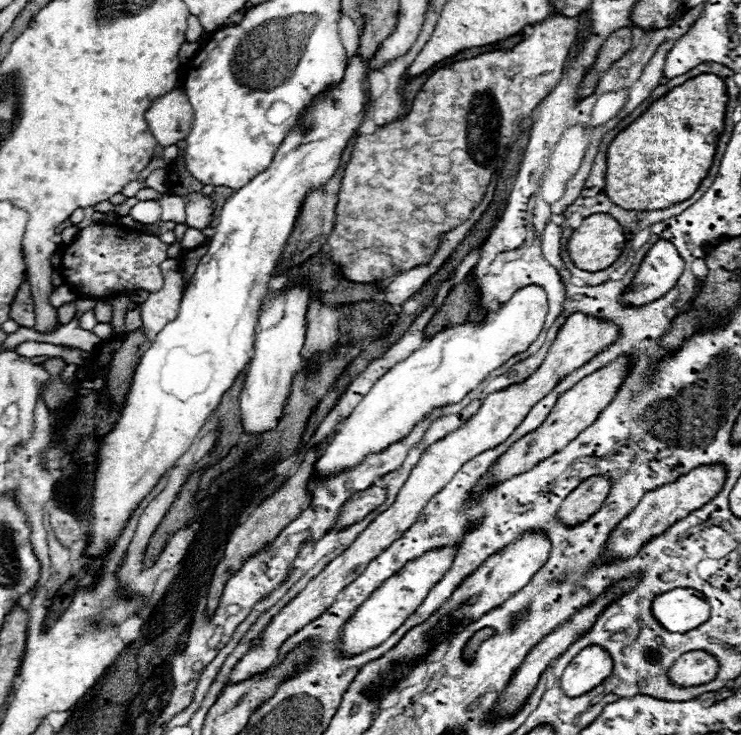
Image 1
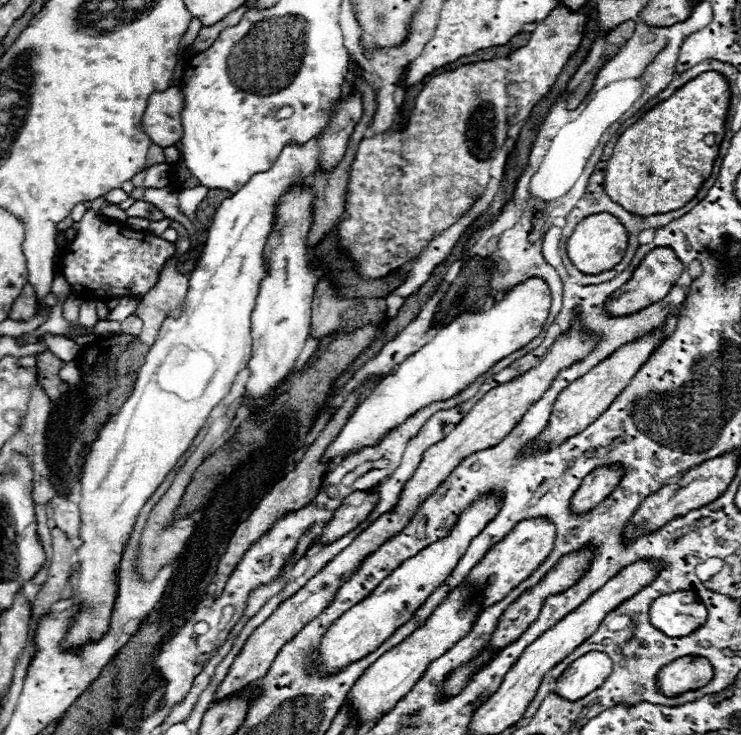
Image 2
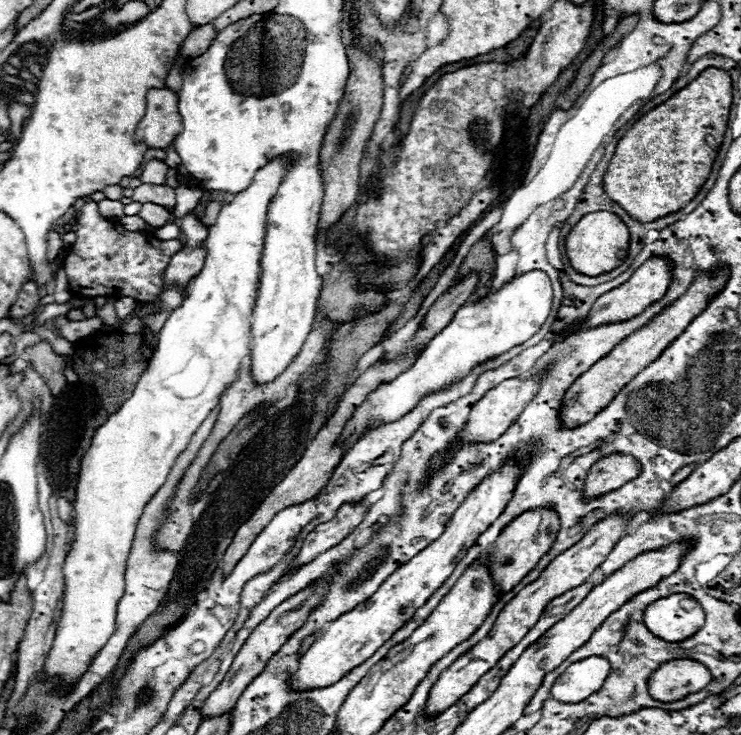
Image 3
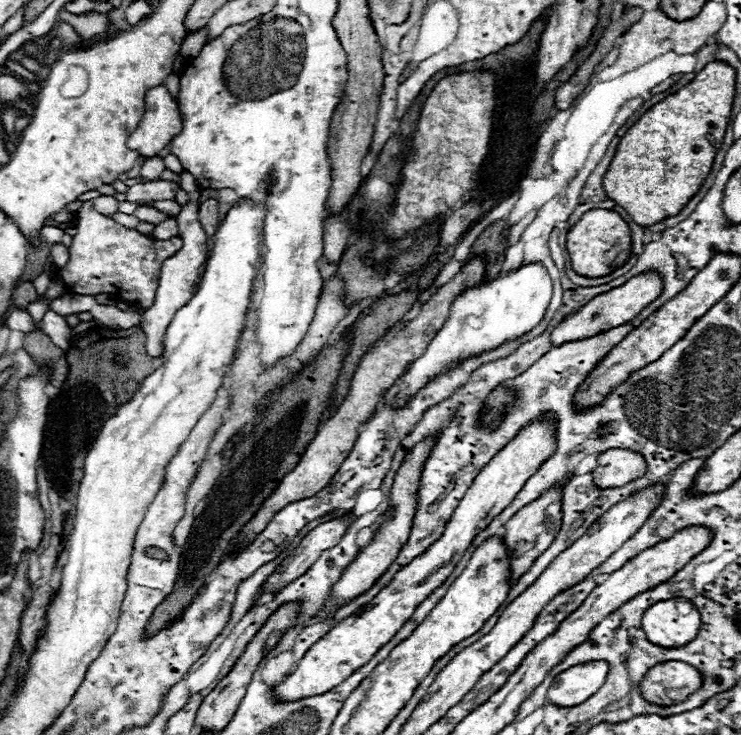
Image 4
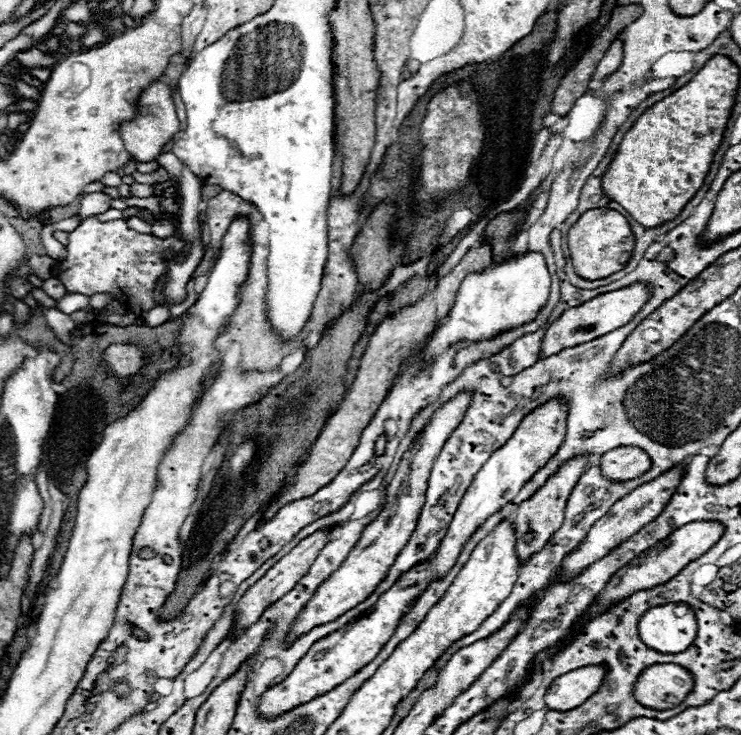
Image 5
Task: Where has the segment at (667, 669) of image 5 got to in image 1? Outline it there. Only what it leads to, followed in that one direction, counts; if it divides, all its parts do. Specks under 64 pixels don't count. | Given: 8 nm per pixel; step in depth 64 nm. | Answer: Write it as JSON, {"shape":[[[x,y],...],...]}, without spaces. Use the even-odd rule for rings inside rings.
{"shape":[[[688,652],[680,656],[668,670],[668,678],[674,686],[698,686],[714,680],[718,662],[708,652]]]}

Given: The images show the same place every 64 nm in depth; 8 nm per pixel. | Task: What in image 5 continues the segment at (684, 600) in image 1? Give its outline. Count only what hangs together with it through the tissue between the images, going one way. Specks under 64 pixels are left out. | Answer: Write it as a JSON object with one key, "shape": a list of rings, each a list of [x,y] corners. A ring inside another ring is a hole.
{"shape":[[[664,604],[644,612],[638,622],[640,640],[662,654],[678,654],[696,638],[696,616],[686,604]]]}

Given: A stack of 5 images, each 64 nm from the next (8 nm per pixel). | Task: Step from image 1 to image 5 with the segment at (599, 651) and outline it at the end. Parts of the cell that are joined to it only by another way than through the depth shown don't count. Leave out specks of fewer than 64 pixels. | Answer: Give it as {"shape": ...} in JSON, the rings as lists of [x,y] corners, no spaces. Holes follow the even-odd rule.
{"shape":[[[578,668],[574,672],[568,672],[554,680],[554,684],[548,688],[544,702],[548,710],[566,712],[572,708],[578,708],[584,704],[602,684],[604,668]]]}

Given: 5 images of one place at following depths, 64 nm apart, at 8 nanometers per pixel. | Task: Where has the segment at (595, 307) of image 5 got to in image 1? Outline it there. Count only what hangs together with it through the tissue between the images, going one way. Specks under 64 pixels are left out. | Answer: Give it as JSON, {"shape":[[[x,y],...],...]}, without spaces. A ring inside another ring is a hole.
{"shape":[[[658,240],[646,252],[636,276],[632,278],[620,302],[628,306],[642,306],[654,302],[678,282],[682,272],[684,260],[678,256],[676,248],[666,240]]]}

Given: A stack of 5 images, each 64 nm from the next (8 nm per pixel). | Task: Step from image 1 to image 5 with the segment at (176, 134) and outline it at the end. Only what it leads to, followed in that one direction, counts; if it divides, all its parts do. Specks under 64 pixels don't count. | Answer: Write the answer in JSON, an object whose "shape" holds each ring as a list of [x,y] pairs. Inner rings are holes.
{"shape":[[[154,80],[138,98],[138,114],[134,120],[124,120],[118,128],[120,138],[124,142],[124,148],[128,154],[138,160],[138,162],[150,162],[154,160],[160,152],[162,146],[180,130],[180,122],[176,118],[174,102],[172,102],[172,92],[170,86],[164,80]]]}

